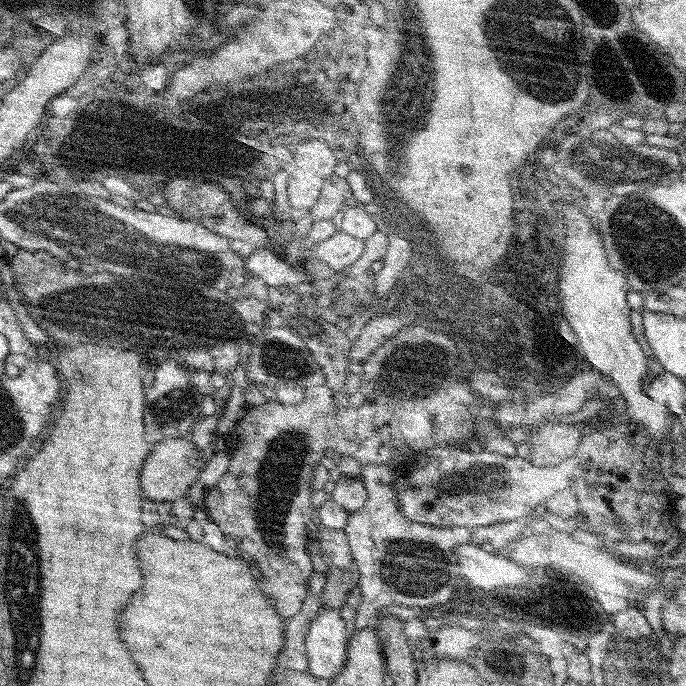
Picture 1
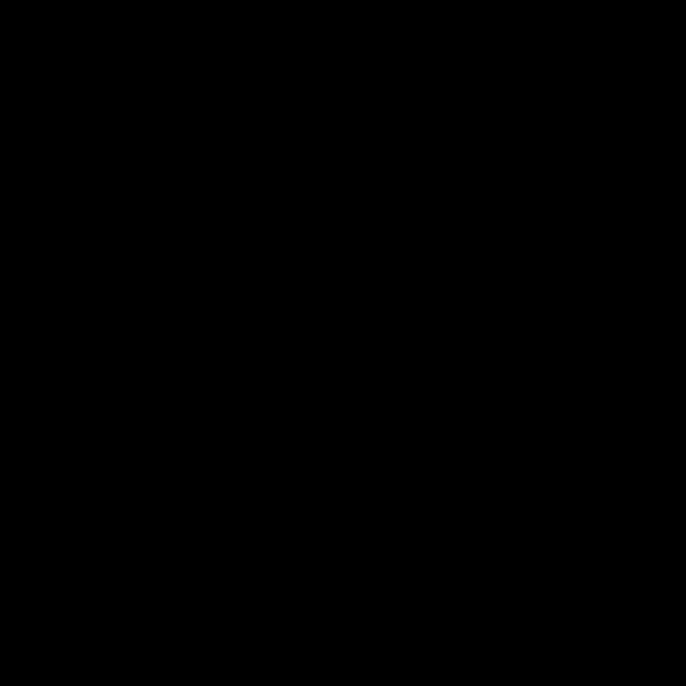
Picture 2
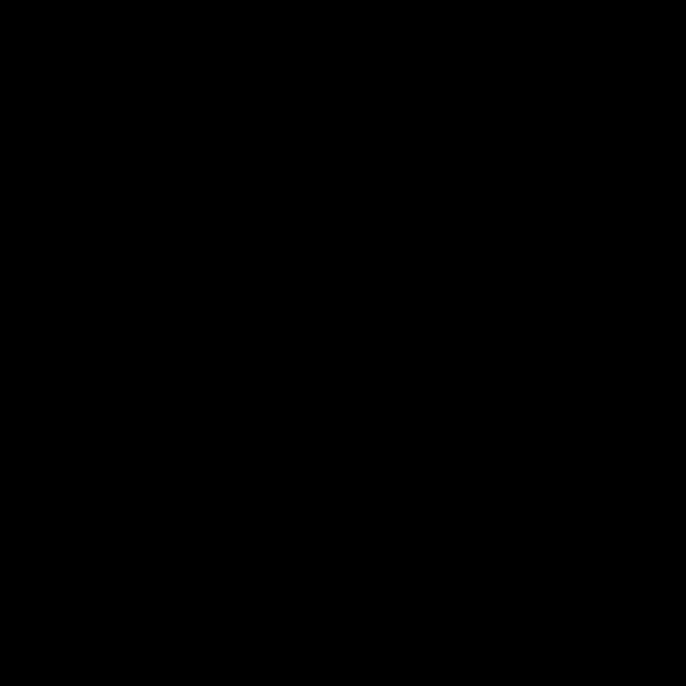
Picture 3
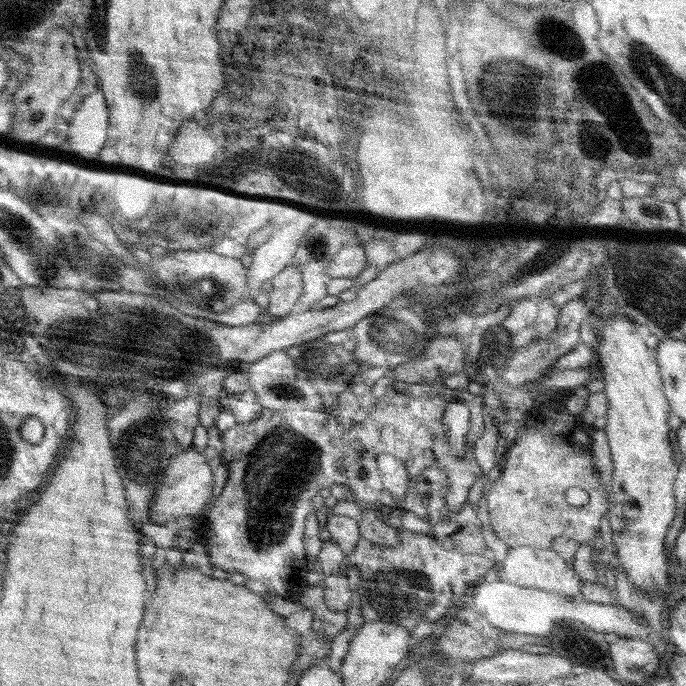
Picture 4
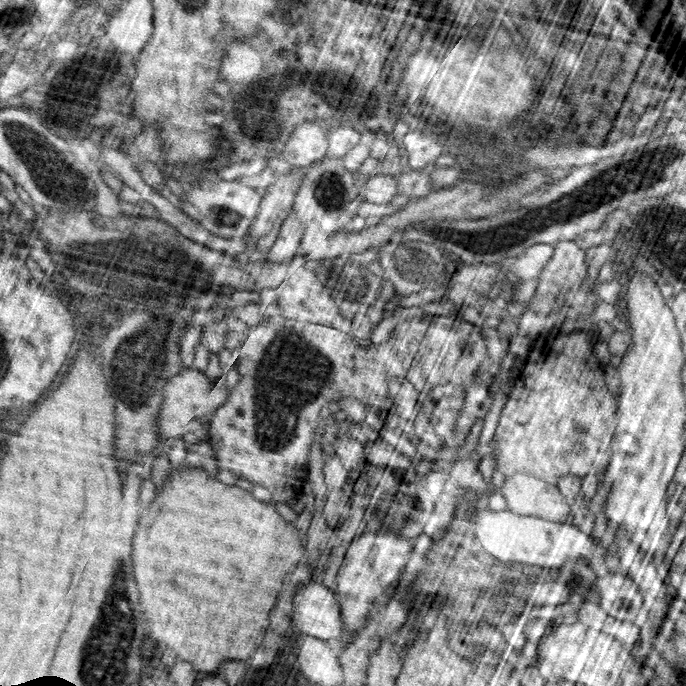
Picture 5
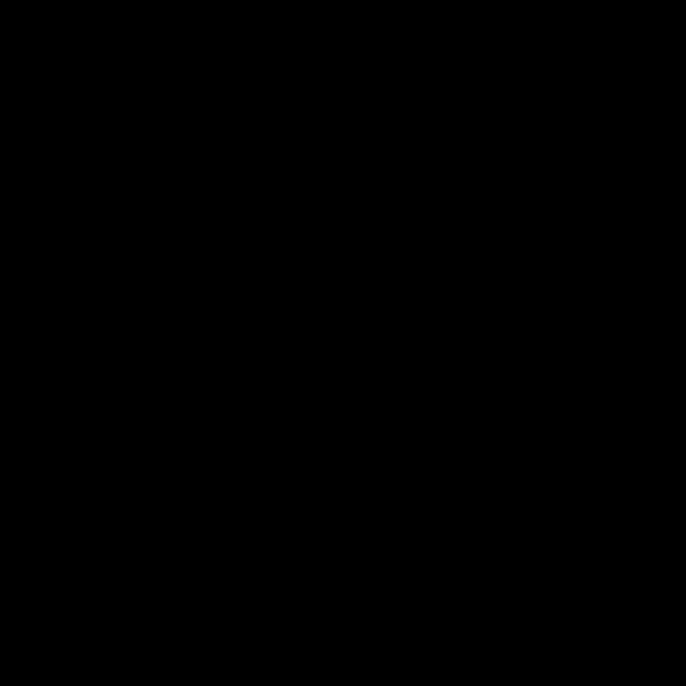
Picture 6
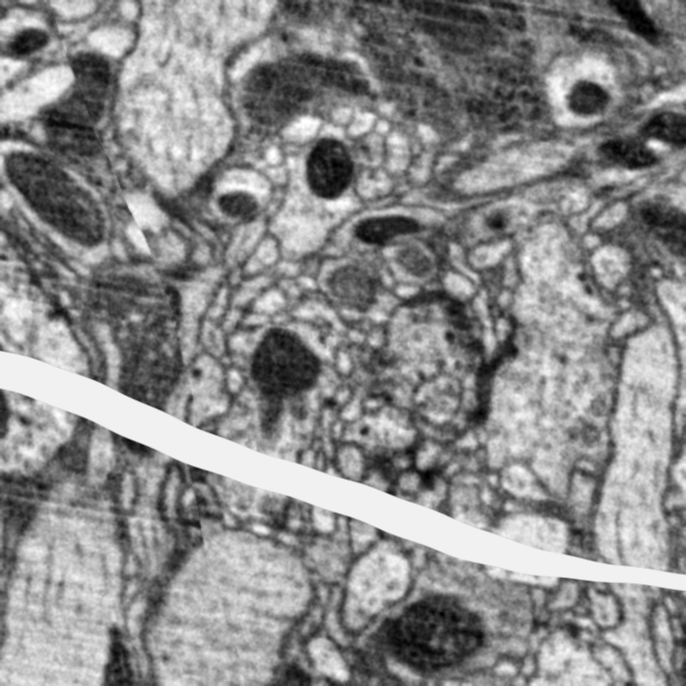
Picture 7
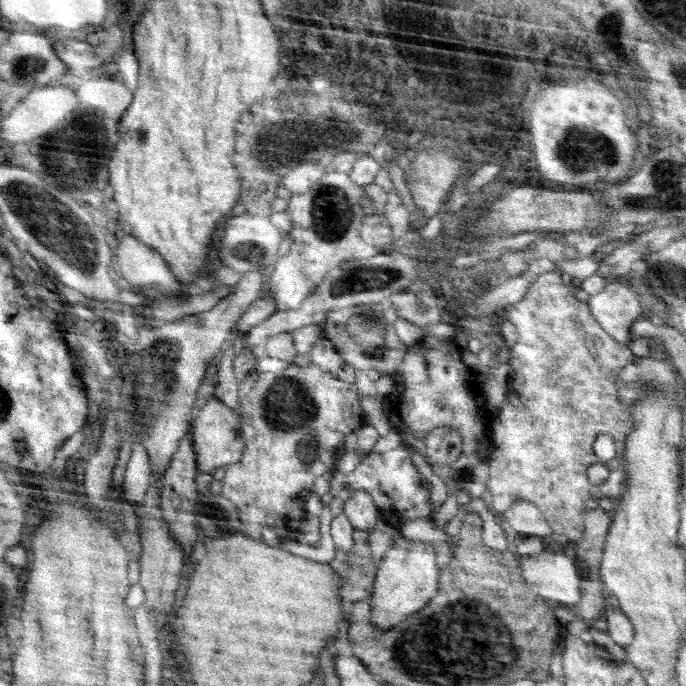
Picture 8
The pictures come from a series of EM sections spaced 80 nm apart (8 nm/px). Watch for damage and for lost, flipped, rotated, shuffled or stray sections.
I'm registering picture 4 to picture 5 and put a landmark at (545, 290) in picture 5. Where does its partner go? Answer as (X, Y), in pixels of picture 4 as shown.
(530, 349)

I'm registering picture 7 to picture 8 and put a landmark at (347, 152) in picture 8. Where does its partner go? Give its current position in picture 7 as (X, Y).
(349, 102)

